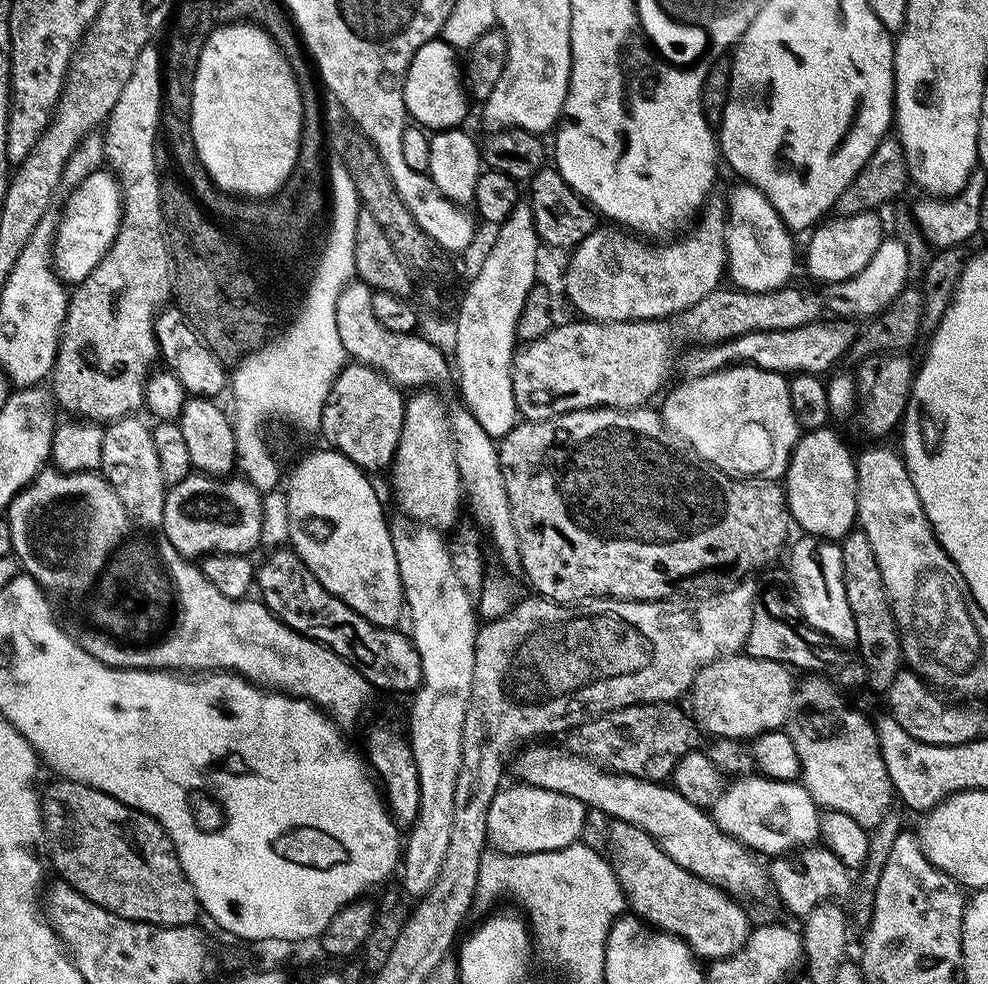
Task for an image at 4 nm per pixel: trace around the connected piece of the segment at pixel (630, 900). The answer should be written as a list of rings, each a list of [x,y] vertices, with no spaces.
[[[617,819],[611,821],[610,824],[608,832],[610,862],[616,872],[620,888],[624,892],[625,903],[633,915],[639,916],[653,928],[659,928],[662,932],[669,932],[670,935],[677,936],[679,940],[684,940],[686,946],[690,946],[693,954],[704,962],[721,960],[742,950],[754,924],[753,921],[748,921],[748,916],[743,906],[740,905],[743,903],[735,895],[729,895],[718,885],[711,884],[710,881],[704,880],[698,874],[684,869],[664,852],[662,846],[653,839],[651,834],[640,827]]]

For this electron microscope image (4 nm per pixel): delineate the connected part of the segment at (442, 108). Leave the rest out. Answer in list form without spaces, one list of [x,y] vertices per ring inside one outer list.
[[[442,38],[424,43],[415,51],[407,74],[404,76],[403,102],[407,115],[417,125],[437,132],[447,131],[459,127],[472,106],[464,74],[456,62],[453,48]]]

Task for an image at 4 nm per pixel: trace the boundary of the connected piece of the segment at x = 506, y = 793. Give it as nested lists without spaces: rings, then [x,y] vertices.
[[[523,782],[503,785],[496,792],[488,810],[487,836],[495,851],[534,853],[538,850],[565,849],[577,843],[586,826],[587,805],[572,795],[546,790]]]

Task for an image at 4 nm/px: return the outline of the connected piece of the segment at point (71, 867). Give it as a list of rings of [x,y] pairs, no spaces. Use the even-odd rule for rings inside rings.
[[[56,778],[53,781],[42,796],[44,831],[47,847],[52,847],[52,864],[63,883],[90,902],[127,920],[157,924],[159,928],[187,928],[195,925],[196,919],[201,919],[198,894],[194,894],[194,886],[190,886],[190,878],[186,878],[182,862],[178,862],[172,839],[155,816],[147,816],[145,812],[126,806],[118,798],[79,784],[77,780]]]

